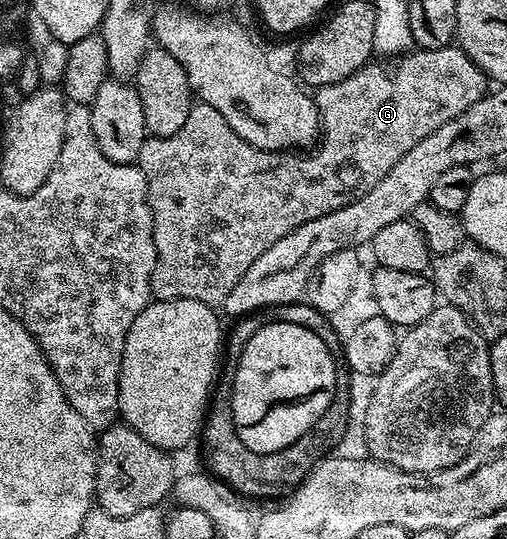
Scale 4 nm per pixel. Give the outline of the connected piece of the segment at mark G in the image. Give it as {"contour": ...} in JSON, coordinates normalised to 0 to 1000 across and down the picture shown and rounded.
{"contour":[[[899,83],[815,91],[769,117],[775,117],[769,124],[750,124],[744,113],[730,113],[692,135],[692,143],[677,143],[677,150],[623,163],[633,247],[629,263],[609,284],[617,288],[503,276],[503,269],[479,262],[479,254],[440,224],[426,202],[394,187],[383,189],[353,247],[337,247],[337,254],[290,254],[268,301],[286,323],[302,397],[306,499],[294,523],[300,553],[442,564],[448,544],[464,536],[464,521],[471,521],[471,514],[495,499],[503,477],[527,469],[550,440],[566,440],[566,432],[590,425],[590,417],[716,365],[716,358],[763,328],[763,314],[771,314],[803,276],[826,269],[842,247],[858,247],[858,239],[905,217],[905,210],[961,174],[961,141],[921,106],[917,93]]]}

